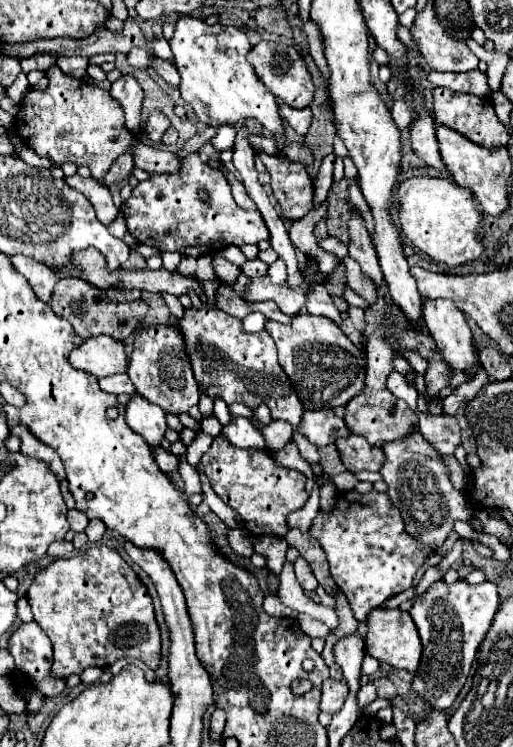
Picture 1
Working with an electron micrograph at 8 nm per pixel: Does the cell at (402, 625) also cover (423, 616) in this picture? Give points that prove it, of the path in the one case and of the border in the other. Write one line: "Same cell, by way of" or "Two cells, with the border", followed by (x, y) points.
Two cells, with the border (409, 612), (413, 623), (416, 624), (423, 646), (420, 667), (415, 673)

